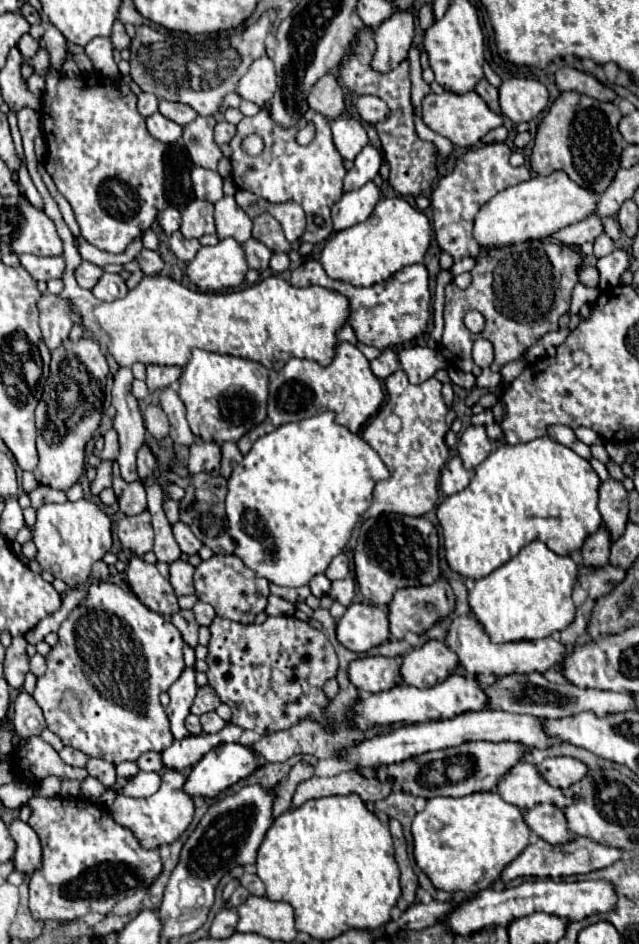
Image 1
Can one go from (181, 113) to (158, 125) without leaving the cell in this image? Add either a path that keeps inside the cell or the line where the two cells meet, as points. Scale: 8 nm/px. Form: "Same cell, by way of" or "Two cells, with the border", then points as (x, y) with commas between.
Two cells, with the border (158, 111), (163, 116), (165, 116), (165, 118), (168, 118), (169, 120), (172, 120), (173, 122), (179, 124), (179, 126), (183, 127)

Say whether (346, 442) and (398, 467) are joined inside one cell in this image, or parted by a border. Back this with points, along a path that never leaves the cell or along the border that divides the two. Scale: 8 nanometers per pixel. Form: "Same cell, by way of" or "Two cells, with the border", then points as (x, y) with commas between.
Two cells, with the border (360, 434), (361, 438), (373, 450), (379, 453), (390, 474), (386, 480), (381, 480), (375, 484), (372, 493), (372, 504), (369, 509)

